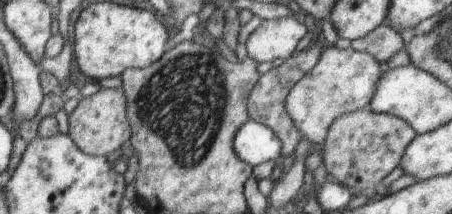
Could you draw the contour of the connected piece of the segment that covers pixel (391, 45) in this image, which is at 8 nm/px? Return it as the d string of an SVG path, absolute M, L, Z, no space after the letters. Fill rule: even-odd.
M385 22L364 38L353 41L351 48L355 51L368 53L385 64L391 59L391 56L405 48L405 45L401 34Z

